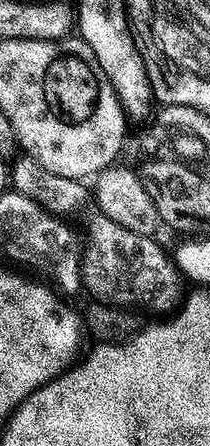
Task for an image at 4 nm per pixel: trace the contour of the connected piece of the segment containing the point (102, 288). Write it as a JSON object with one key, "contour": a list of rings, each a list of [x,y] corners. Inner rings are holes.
{"contour":[[[94,213],[86,223],[86,240],[80,243],[82,287],[91,295],[89,298],[116,308],[139,307],[158,315],[154,317],[169,316],[183,302],[184,279],[177,263],[168,251],[166,255],[158,241],[149,235],[132,233],[132,229],[124,229],[124,225],[116,225],[116,221]]]}

